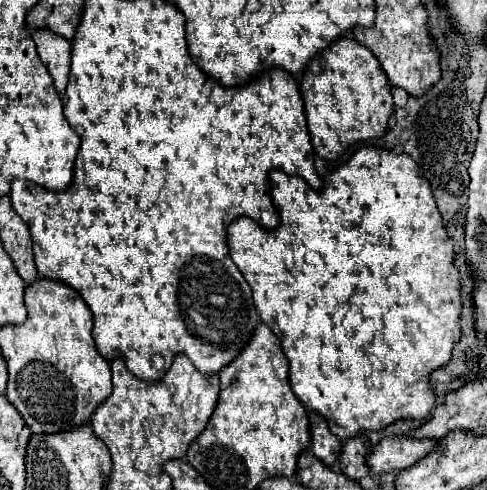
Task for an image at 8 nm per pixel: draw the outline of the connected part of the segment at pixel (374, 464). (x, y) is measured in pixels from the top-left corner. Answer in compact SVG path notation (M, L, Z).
M386 436L370 452L368 466L374 474L380 472L398 472L414 466L420 458L428 456L436 440L416 440L406 436Z

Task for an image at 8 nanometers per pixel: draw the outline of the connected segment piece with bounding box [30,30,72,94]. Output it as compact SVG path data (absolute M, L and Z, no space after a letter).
M38 30L30 34L32 34L32 40L36 42L42 64L48 68L50 76L54 78L56 92L62 94L70 76L72 44L62 40L60 36L54 36L54 32L46 32L46 30Z

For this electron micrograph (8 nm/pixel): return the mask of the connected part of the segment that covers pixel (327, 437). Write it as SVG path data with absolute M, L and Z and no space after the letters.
M310 412L310 432L312 432L312 452L326 466L334 466L338 460L338 452L342 450L342 442L328 430L328 424L316 412Z

